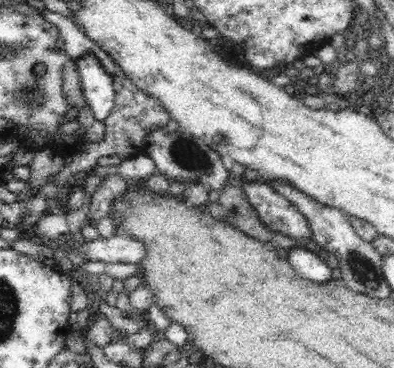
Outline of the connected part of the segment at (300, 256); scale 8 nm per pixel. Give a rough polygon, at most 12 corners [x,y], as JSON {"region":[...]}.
{"region":[[307,248],[286,258],[300,278],[319,284],[332,268]]}

